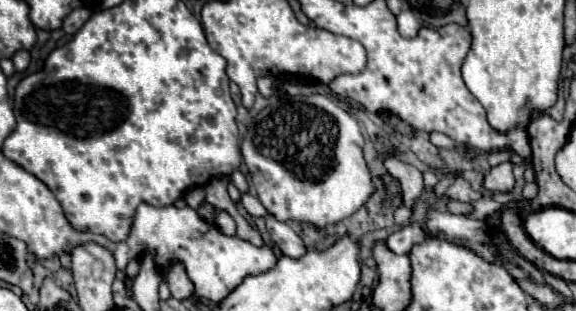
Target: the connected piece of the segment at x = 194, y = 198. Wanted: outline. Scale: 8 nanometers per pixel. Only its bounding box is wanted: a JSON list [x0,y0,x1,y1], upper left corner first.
[185,187,205,207]

